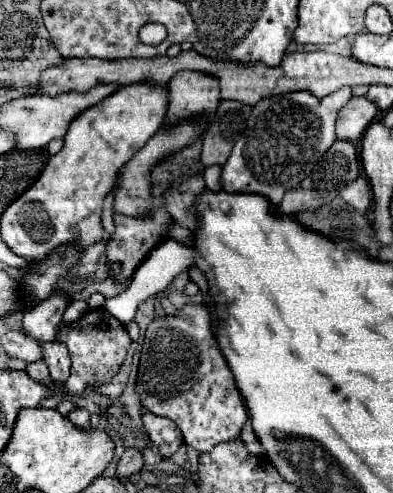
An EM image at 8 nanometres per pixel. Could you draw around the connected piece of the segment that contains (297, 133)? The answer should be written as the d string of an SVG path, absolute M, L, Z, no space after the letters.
M341 87L331 95L319 99L307 91L285 93L277 97L267 97L259 101L247 121L245 133L235 143L229 161L221 171L221 187L227 193L257 193L263 195L271 207L277 207L287 189L297 187L315 167L315 163L325 155L325 151L335 143L335 119L339 109L351 99L351 87Z

